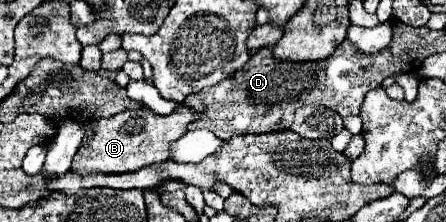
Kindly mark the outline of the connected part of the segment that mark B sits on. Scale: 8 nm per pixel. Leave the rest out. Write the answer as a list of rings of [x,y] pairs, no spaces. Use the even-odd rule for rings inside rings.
[[[178,104],[174,112],[168,116],[160,116],[150,108],[140,108],[140,110],[124,110],[122,114],[110,118],[100,118],[94,122],[96,134],[90,140],[90,144],[78,148],[76,158],[72,162],[72,170],[76,170],[78,174],[92,174],[92,172],[122,174],[130,170],[140,170],[144,166],[150,166],[152,162],[170,160],[170,144],[176,142],[180,136],[184,136],[188,132],[188,124],[198,118],[200,114],[196,114],[196,110],[184,104]]]

